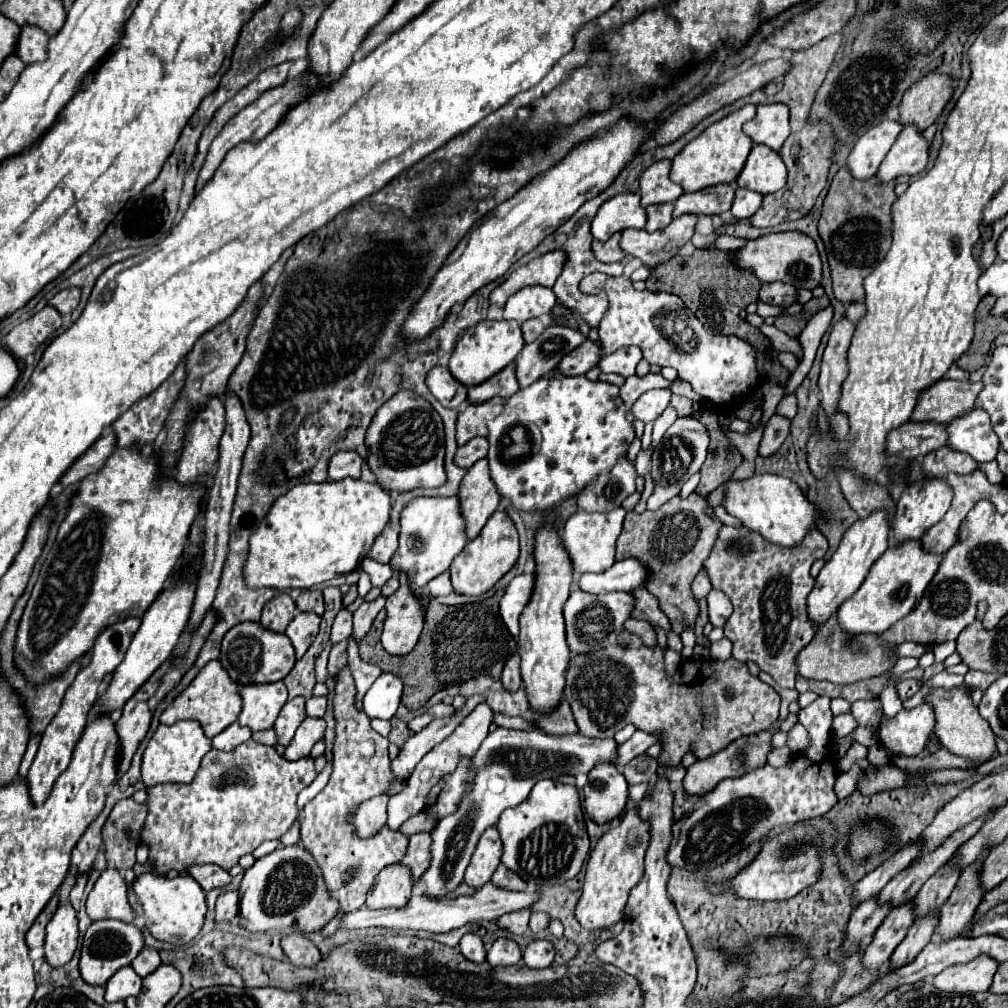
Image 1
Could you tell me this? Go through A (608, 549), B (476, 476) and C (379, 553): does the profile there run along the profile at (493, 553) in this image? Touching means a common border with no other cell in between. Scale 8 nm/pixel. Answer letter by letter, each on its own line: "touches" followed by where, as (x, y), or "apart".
A: apart
B: touches (484, 525)
C: apart

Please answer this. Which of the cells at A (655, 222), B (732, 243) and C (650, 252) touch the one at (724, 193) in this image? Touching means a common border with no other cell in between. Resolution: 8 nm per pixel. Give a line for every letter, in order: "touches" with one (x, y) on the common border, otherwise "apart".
A: touches (673, 210)
B: apart
C: touches (685, 214)

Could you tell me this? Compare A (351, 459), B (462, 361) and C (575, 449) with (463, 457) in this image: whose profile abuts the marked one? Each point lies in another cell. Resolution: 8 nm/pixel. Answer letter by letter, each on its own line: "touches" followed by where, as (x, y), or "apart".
A: apart
B: apart
C: touches (488, 447)

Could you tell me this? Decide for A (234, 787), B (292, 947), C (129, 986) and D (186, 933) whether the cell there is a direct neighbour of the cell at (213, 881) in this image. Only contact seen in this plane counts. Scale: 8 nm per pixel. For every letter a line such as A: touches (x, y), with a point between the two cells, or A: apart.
A: touches (205, 864)
B: apart
C: apart
D: touches (196, 882)

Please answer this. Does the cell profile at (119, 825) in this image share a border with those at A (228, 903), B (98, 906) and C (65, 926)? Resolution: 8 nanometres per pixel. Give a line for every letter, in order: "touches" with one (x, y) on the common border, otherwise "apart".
A: apart
B: touches (116, 868)
C: apart

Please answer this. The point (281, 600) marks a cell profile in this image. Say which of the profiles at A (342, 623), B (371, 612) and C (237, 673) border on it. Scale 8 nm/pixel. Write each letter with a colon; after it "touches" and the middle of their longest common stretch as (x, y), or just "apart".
A: apart
B: apart
C: touches (268, 629)

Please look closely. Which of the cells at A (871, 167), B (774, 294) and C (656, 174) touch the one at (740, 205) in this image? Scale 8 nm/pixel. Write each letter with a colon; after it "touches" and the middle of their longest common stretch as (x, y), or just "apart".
A: apart
B: apart
C: apart

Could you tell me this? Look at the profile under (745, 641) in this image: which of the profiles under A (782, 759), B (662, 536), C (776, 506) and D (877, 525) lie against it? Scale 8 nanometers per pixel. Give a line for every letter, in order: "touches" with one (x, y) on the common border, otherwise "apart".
A: apart
B: touches (712, 547)
C: touches (774, 543)
D: touches (806, 605)

